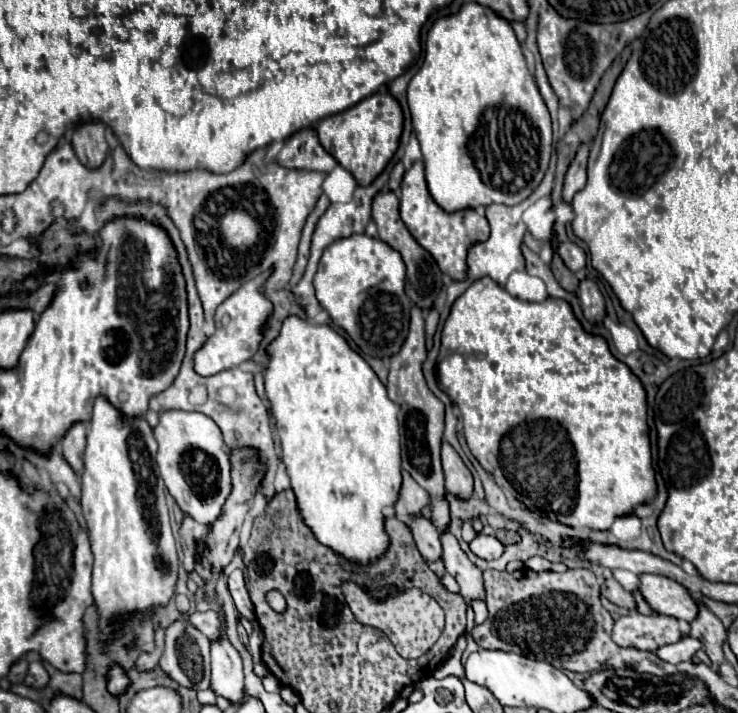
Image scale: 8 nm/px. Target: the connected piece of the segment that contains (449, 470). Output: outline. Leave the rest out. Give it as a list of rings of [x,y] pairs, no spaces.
[[[443,442],[441,460],[443,460],[447,492],[461,500],[469,500],[473,494],[473,476],[469,468],[463,464],[463,460],[459,458],[459,454],[453,450],[453,446],[447,442]]]

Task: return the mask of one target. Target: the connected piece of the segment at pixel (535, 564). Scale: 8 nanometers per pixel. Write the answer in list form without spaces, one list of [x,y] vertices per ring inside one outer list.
[[[533,556],[533,558],[529,558],[529,560],[525,562],[525,566],[531,568],[531,570],[535,570],[535,572],[551,570],[551,562],[549,562],[547,558],[543,558],[543,556]]]

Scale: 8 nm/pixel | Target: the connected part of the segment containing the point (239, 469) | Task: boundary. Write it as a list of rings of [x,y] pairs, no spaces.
[[[235,450],[231,452],[231,474],[233,474],[233,492],[225,502],[225,514],[213,524],[213,528],[209,530],[207,542],[205,542],[205,556],[211,564],[211,568],[225,568],[225,564],[229,564],[235,556],[235,550],[239,548],[239,534],[241,534],[241,526],[243,520],[257,496],[257,482],[261,480],[261,474],[265,474],[265,466],[259,462],[259,456],[255,450]]]

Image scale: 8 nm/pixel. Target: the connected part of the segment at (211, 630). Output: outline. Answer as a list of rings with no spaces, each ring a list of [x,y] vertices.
[[[207,610],[207,612],[193,612],[189,614],[191,624],[201,630],[211,642],[221,638],[221,618],[215,610]]]

